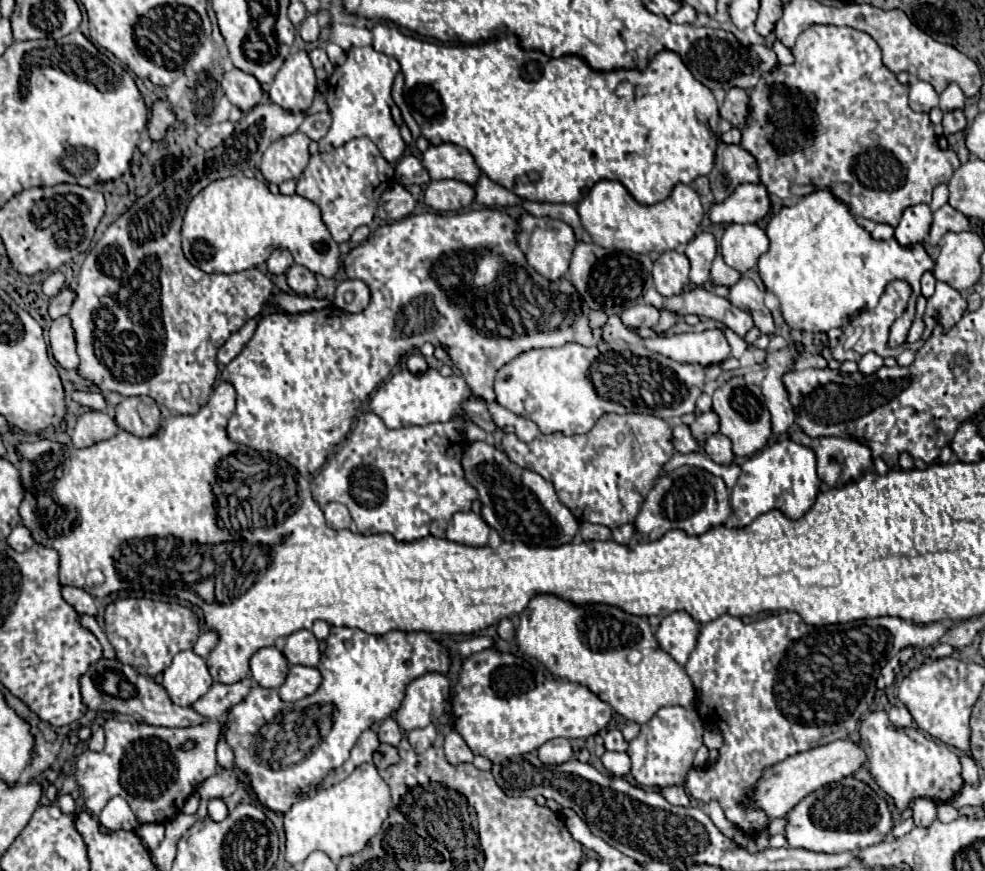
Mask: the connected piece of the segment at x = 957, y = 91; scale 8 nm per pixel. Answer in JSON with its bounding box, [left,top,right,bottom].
[939,84,965,112]

